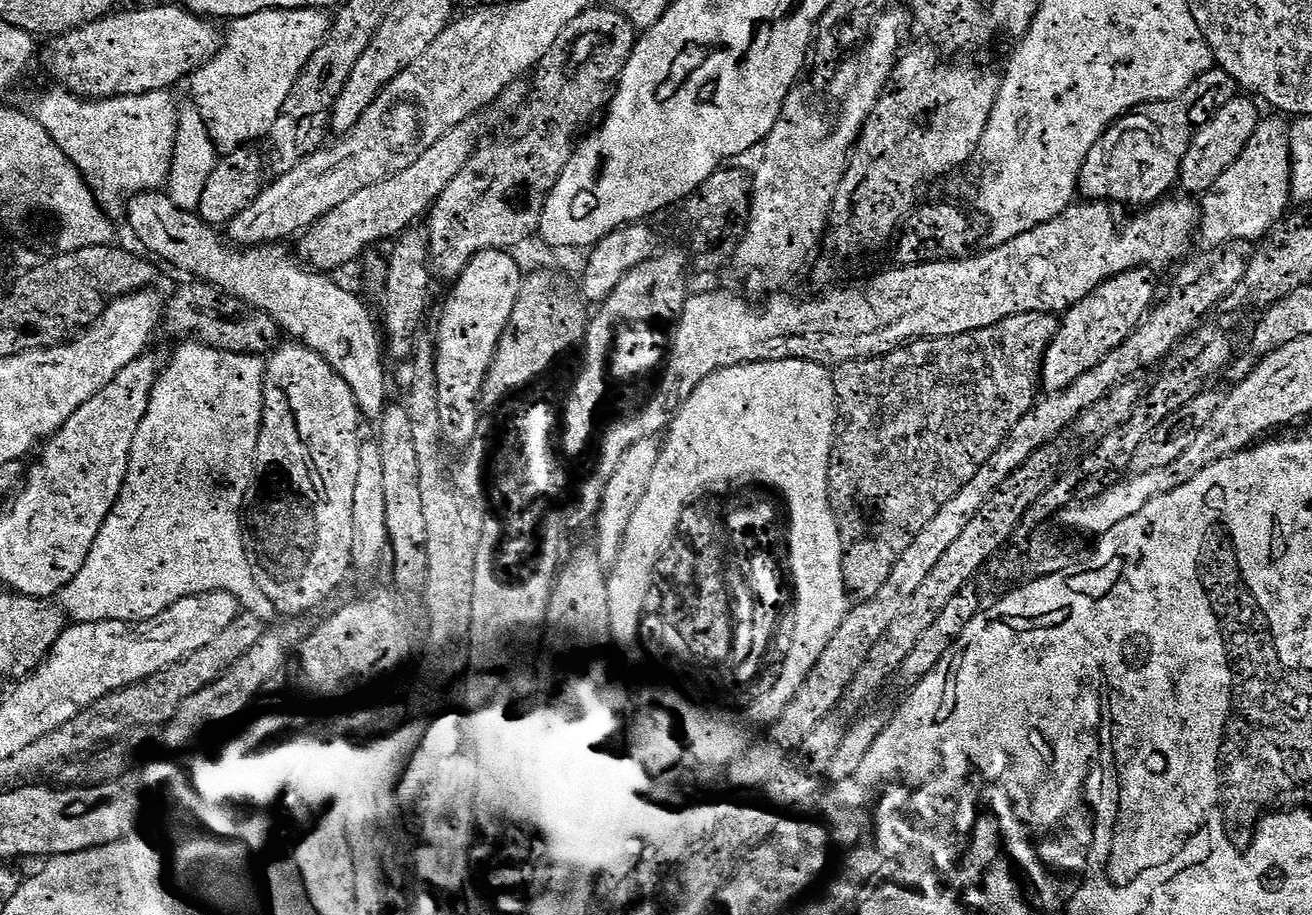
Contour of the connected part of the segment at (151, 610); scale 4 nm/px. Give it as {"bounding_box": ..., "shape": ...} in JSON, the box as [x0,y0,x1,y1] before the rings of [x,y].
{"bounding_box":[58,342,278,626],"shape":[[[184,342],[180,349],[172,356],[172,361],[165,363],[160,369],[160,377],[157,378],[156,384],[152,388],[150,394],[150,402],[148,403],[148,409],[146,414],[142,418],[142,422],[138,426],[138,434],[134,434],[134,446],[132,447],[132,453],[128,456],[128,473],[124,479],[124,485],[120,491],[120,496],[116,500],[115,506],[110,510],[110,514],[104,520],[104,524],[98,530],[98,538],[94,538],[94,546],[90,550],[90,554],[86,558],[86,562],[82,566],[82,570],[78,570],[76,577],[67,584],[67,586],[58,593],[58,603],[62,611],[64,611],[65,617],[69,621],[78,624],[93,624],[99,620],[131,620],[133,622],[138,620],[149,620],[154,618],[158,614],[162,614],[170,607],[174,602],[178,602],[182,598],[187,596],[193,596],[198,592],[213,592],[214,590],[223,590],[223,592],[230,592],[234,594],[240,600],[240,607],[243,611],[254,614],[261,622],[261,625],[268,626],[275,616],[278,616],[278,609],[276,603],[266,595],[263,590],[260,589],[259,584],[256,582],[256,576],[252,573],[252,561],[248,558],[248,551],[244,549],[244,529],[242,527],[242,509],[244,507],[244,501],[249,495],[252,487],[252,481],[256,474],[256,447],[258,446],[258,434],[260,433],[260,423],[264,417],[264,378],[266,375],[266,369],[259,355],[245,354],[242,352],[226,352],[221,348],[211,348],[210,345],[203,342]]]}

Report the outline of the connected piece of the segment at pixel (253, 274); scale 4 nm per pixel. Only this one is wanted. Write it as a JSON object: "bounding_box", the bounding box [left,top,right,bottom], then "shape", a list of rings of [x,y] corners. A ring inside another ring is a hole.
{"bounding_box":[125,189,388,419],"shape":[[[152,189],[138,192],[129,197],[125,207],[128,224],[139,242],[158,257],[170,262],[180,270],[184,270],[195,279],[212,284],[231,296],[265,310],[281,329],[300,338],[309,349],[320,353],[340,376],[344,377],[352,390],[358,409],[368,419],[379,419],[383,415],[388,398],[386,372],[381,363],[384,342],[376,321],[367,306],[348,289],[340,286],[331,275],[298,264],[284,248],[276,242],[265,242],[261,245],[239,246],[220,238],[221,232],[215,225],[207,224],[196,212],[182,210],[176,206],[168,194],[162,190]]]}

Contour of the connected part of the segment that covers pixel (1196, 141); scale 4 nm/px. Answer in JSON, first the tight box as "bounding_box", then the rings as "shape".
{"bounding_box":[1179,94,1262,196],"shape":[[[1240,94],[1230,102],[1221,105],[1212,120],[1203,125],[1192,137],[1191,146],[1187,148],[1186,158],[1180,167],[1179,185],[1181,189],[1192,196],[1205,194],[1215,184],[1216,180],[1238,160],[1250,142],[1262,119],[1257,101]]]}

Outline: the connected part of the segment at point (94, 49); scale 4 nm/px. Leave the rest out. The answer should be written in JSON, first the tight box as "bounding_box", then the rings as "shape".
{"bounding_box":[48,4,222,99],"shape":[[[178,4],[173,6],[154,6],[152,8],[144,8],[142,10],[132,10],[130,12],[118,12],[109,13],[107,16],[100,17],[97,20],[88,21],[85,24],[81,24],[76,28],[72,28],[69,32],[59,33],[51,42],[48,52],[51,55],[48,60],[49,68],[60,78],[66,78],[65,83],[73,89],[76,94],[85,99],[108,99],[114,96],[133,96],[134,94],[148,93],[155,91],[165,91],[171,89],[180,78],[189,77],[192,72],[204,63],[204,61],[211,59],[212,56],[220,49],[222,43],[222,34],[220,34],[215,24],[211,19],[207,17],[198,16],[197,14],[186,11],[185,8],[181,8]]]}

